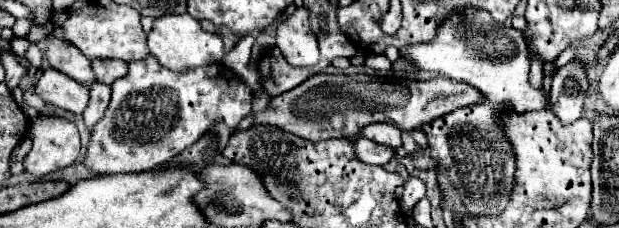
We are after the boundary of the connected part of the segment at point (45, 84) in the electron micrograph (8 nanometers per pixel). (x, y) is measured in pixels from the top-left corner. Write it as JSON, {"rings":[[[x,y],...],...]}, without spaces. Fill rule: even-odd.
{"rings":[[[46,69],[38,83],[36,83],[36,93],[46,101],[56,107],[68,109],[72,113],[84,113],[88,99],[90,99],[90,89],[72,77],[58,73],[56,69]]]}

